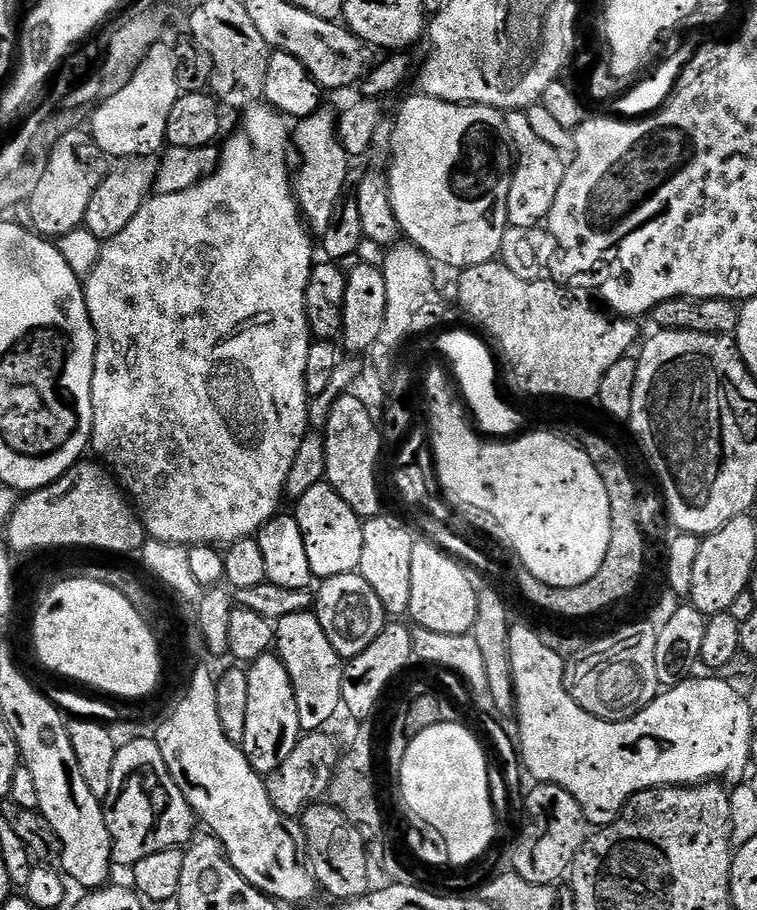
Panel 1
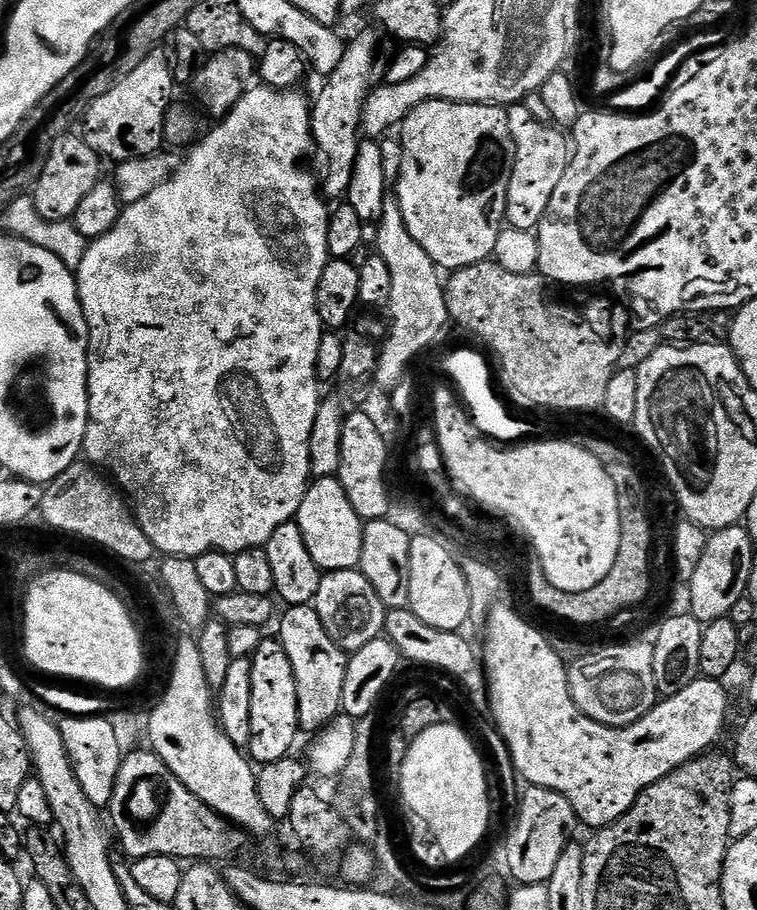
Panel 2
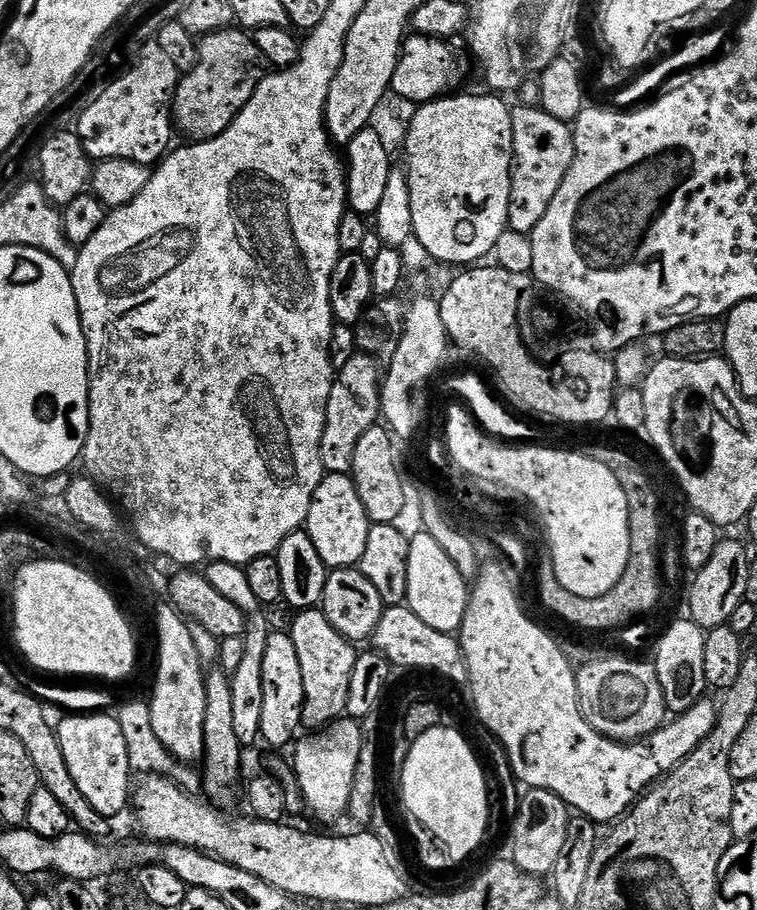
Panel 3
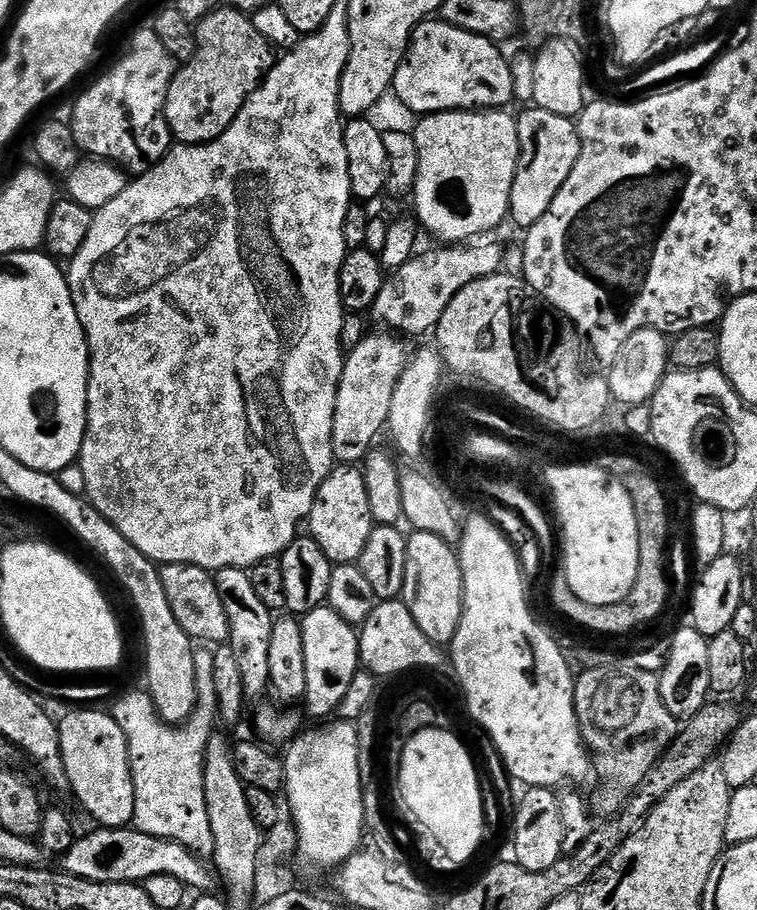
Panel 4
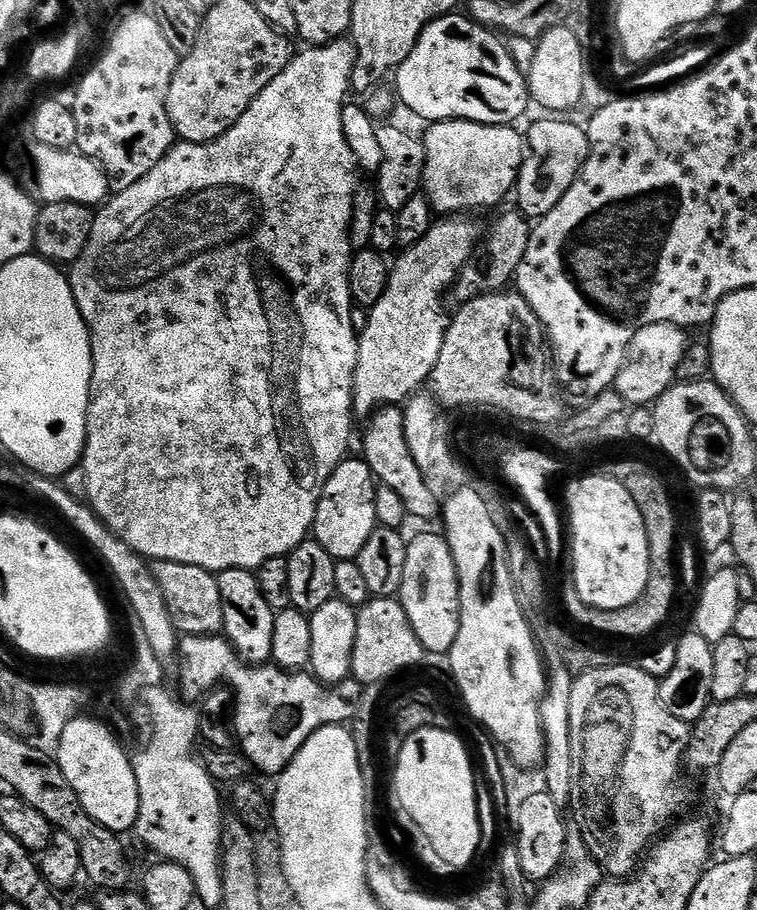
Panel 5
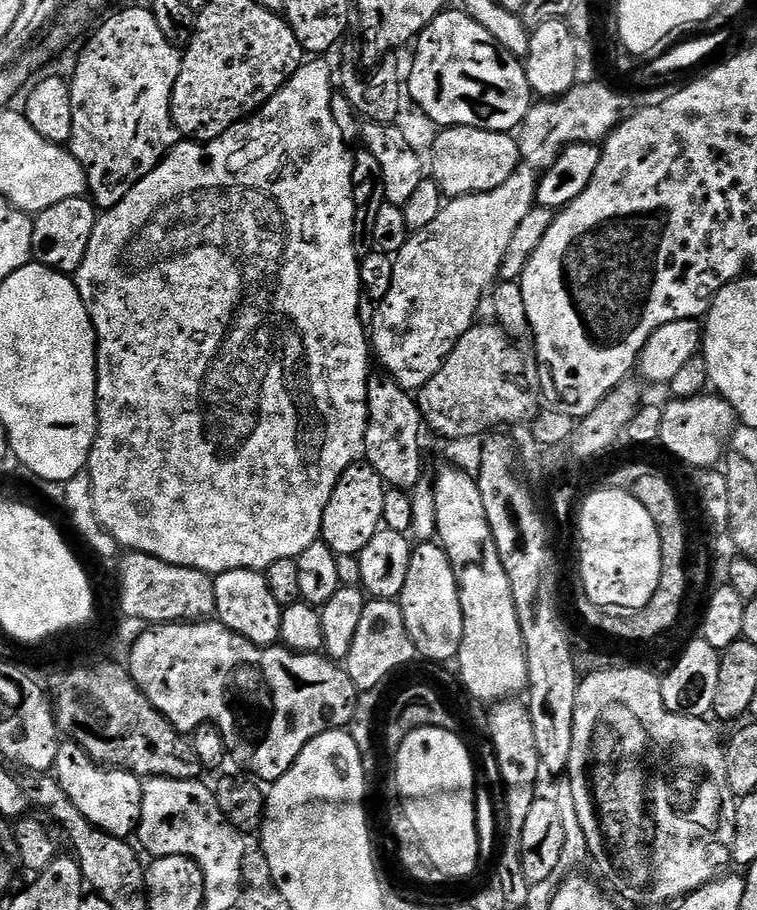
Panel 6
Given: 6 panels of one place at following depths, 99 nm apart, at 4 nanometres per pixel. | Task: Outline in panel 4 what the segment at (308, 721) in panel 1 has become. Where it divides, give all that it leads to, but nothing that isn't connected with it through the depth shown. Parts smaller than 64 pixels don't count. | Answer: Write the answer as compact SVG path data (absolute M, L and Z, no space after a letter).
M329 606L310 610L300 620L300 629L302 646L306 650L306 692L302 704L308 707L309 714L316 719L313 721L320 722L339 713L342 698L346 698L350 690L350 682L354 682L362 670L360 633L351 622Z

